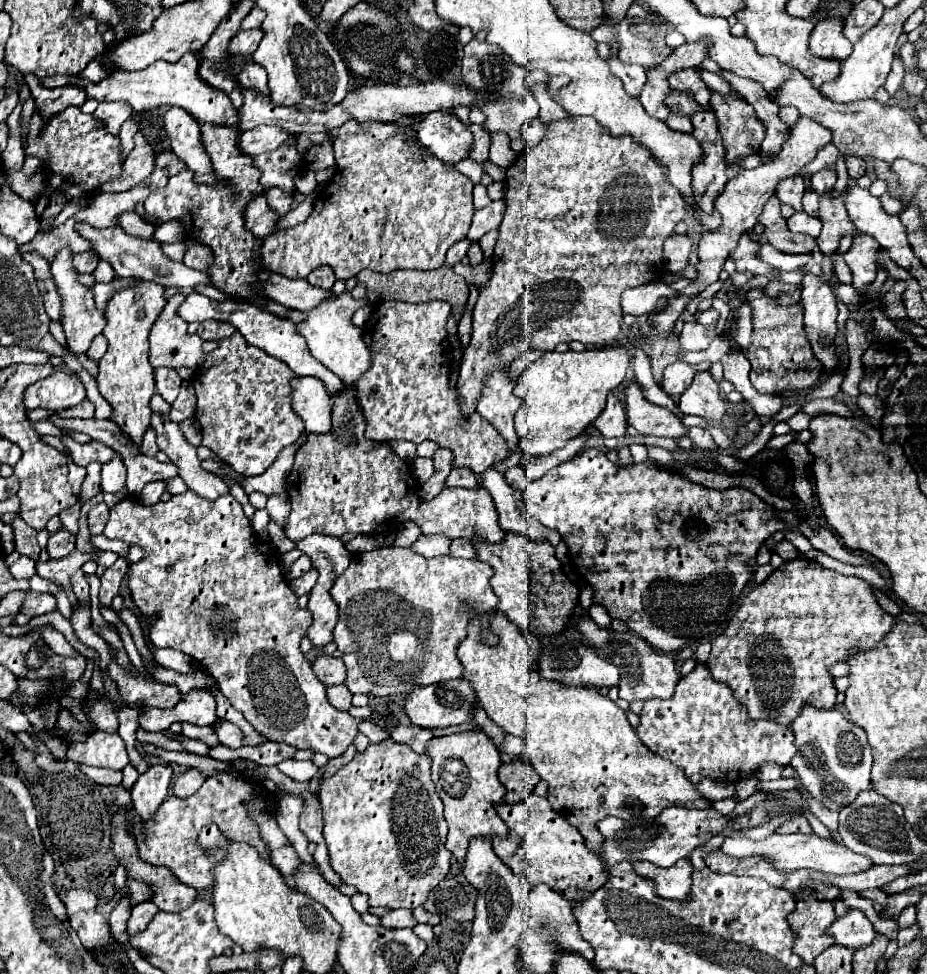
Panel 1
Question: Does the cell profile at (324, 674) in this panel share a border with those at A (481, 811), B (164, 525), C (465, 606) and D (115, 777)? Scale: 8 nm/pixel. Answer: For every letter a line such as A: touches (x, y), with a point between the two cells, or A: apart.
A: apart
B: touches (315, 674)
C: touches (345, 669)
D: apart

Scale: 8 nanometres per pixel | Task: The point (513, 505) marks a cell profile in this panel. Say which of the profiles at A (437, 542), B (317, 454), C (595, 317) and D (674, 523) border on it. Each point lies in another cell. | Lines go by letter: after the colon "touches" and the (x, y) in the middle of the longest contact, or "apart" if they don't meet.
A: apart
B: touches (495, 508)
C: apart
D: touches (525, 504)

